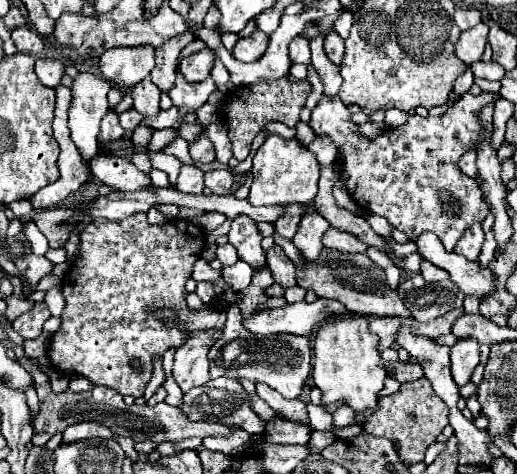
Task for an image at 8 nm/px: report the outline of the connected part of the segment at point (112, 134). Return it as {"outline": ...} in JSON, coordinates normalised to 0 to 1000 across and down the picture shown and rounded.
{"outline":[[[217,232],[197,249],[197,274],[190,287],[190,304],[193,304],[193,321],[209,321],[213,300],[232,295],[240,283],[236,266],[228,262],[228,241],[221,241]]]}

